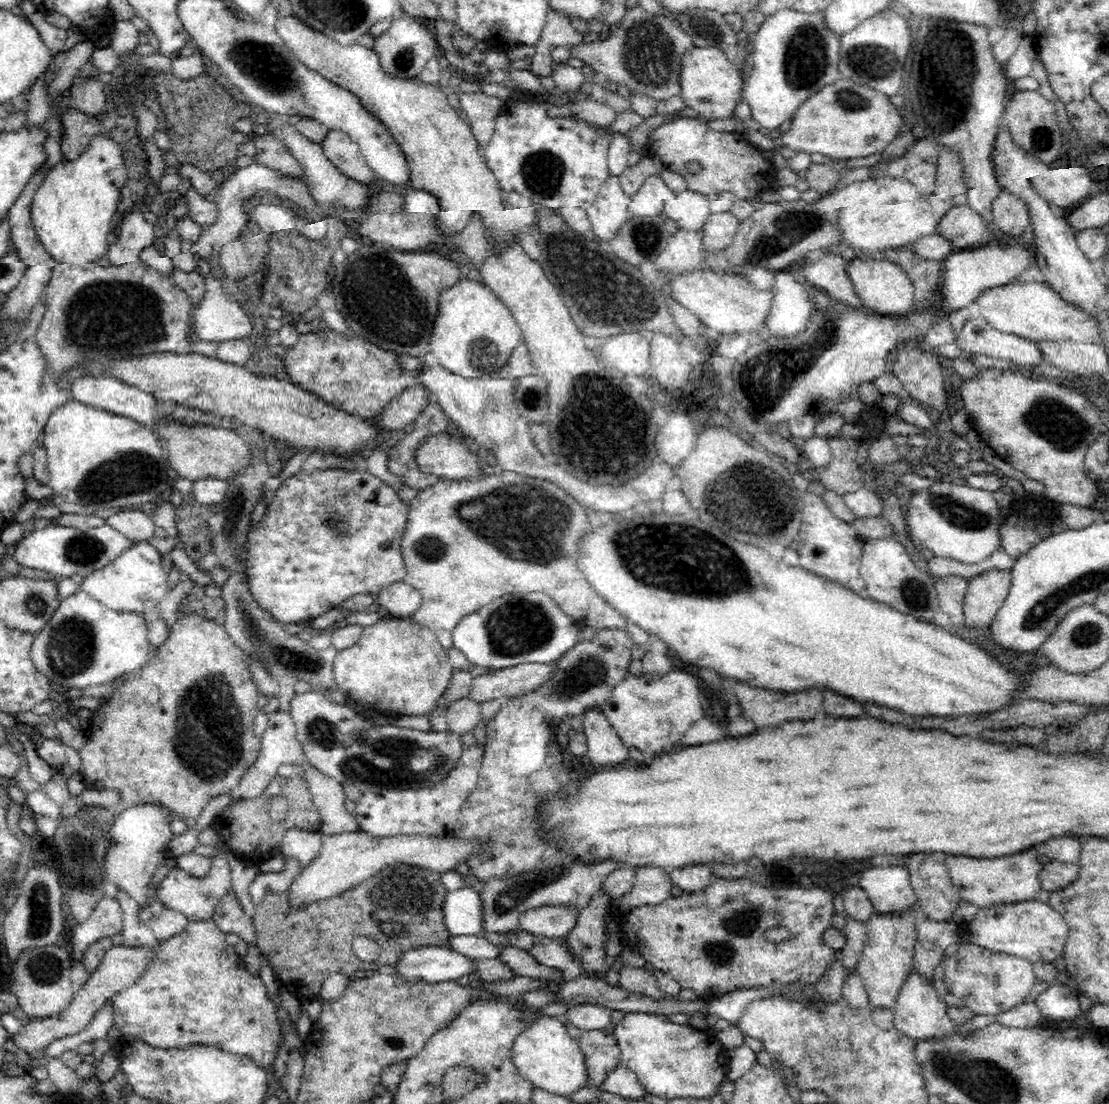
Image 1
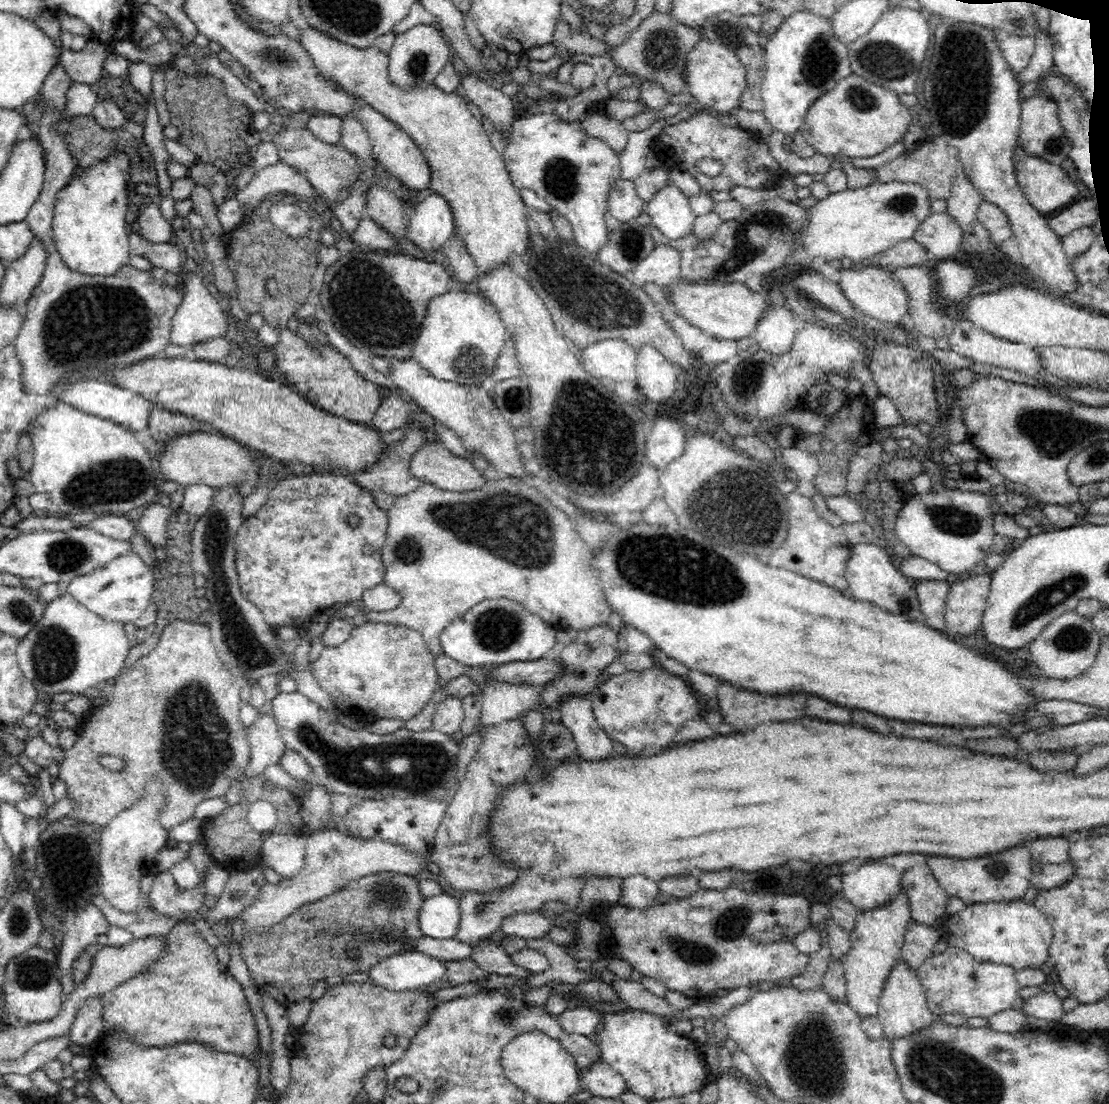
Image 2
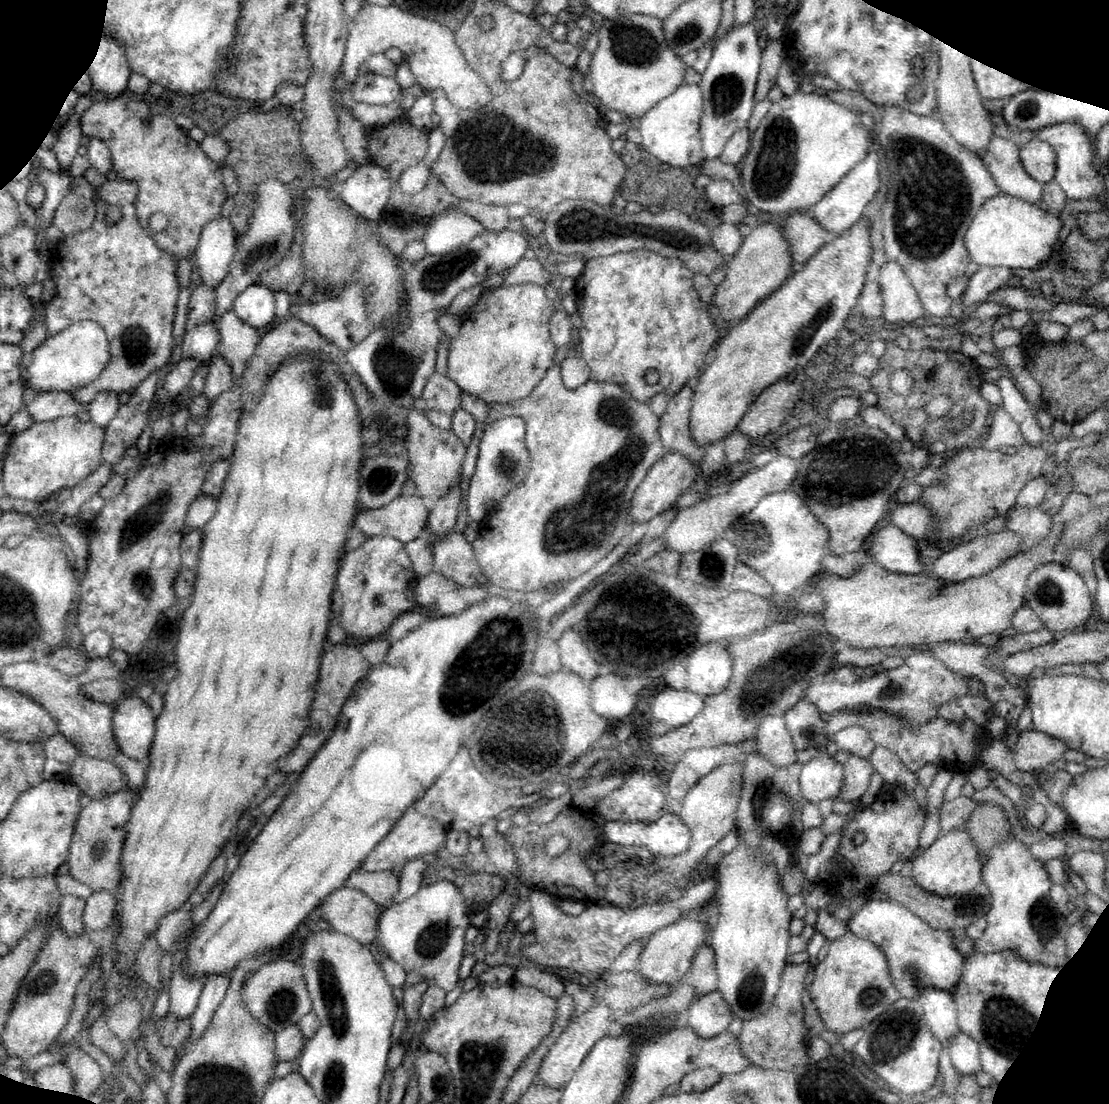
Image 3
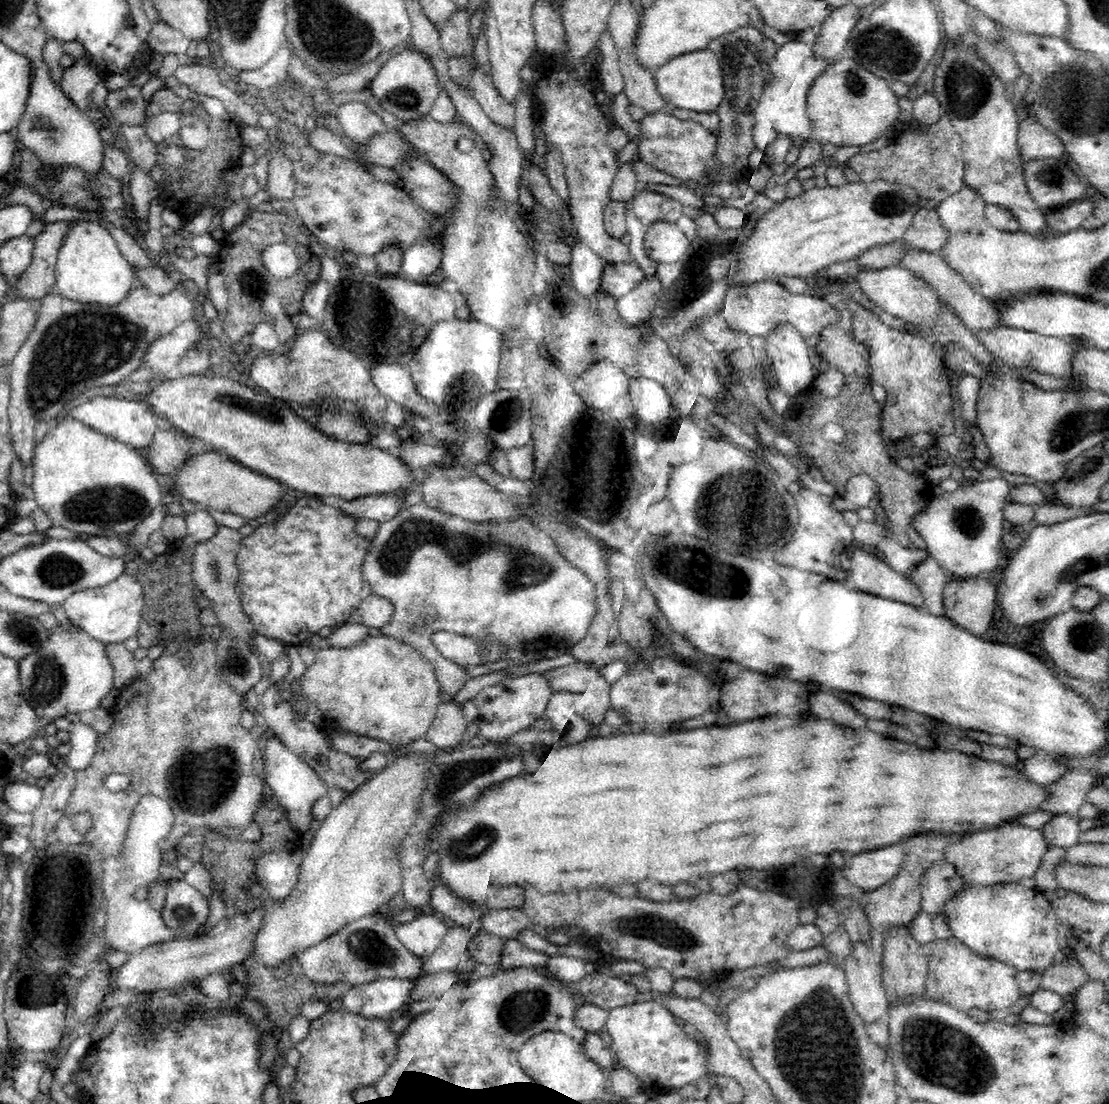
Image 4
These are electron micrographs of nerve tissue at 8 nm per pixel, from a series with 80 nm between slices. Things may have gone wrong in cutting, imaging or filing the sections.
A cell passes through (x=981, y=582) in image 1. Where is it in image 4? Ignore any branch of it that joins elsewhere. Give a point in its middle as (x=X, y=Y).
(x=972, y=604)

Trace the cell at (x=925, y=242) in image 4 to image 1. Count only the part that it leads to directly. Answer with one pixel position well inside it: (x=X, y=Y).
(x=962, y=227)

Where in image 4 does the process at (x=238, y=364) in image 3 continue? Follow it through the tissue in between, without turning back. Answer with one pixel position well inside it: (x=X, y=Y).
(x=455, y=949)

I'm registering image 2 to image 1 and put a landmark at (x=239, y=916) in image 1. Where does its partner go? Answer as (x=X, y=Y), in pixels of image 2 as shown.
(x=223, y=917)

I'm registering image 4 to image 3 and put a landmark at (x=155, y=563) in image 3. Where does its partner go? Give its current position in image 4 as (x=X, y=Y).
(x=714, y=908)

